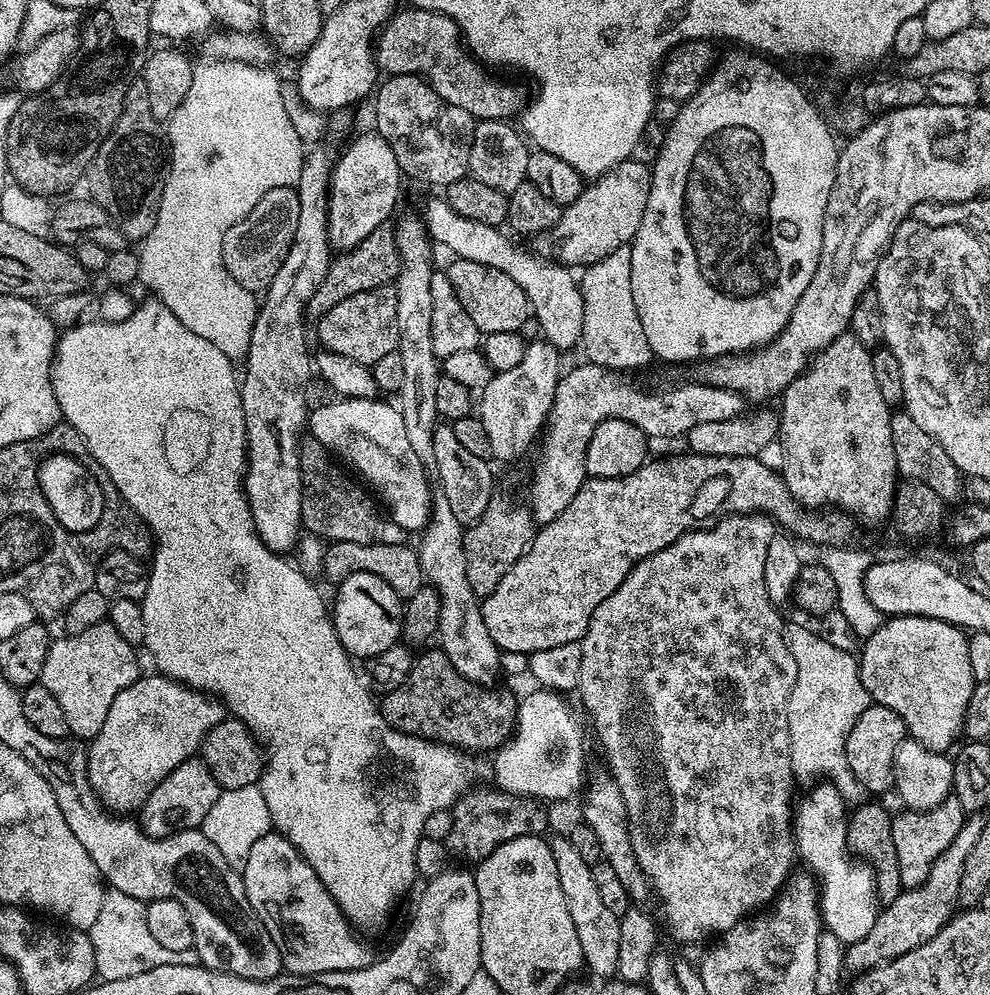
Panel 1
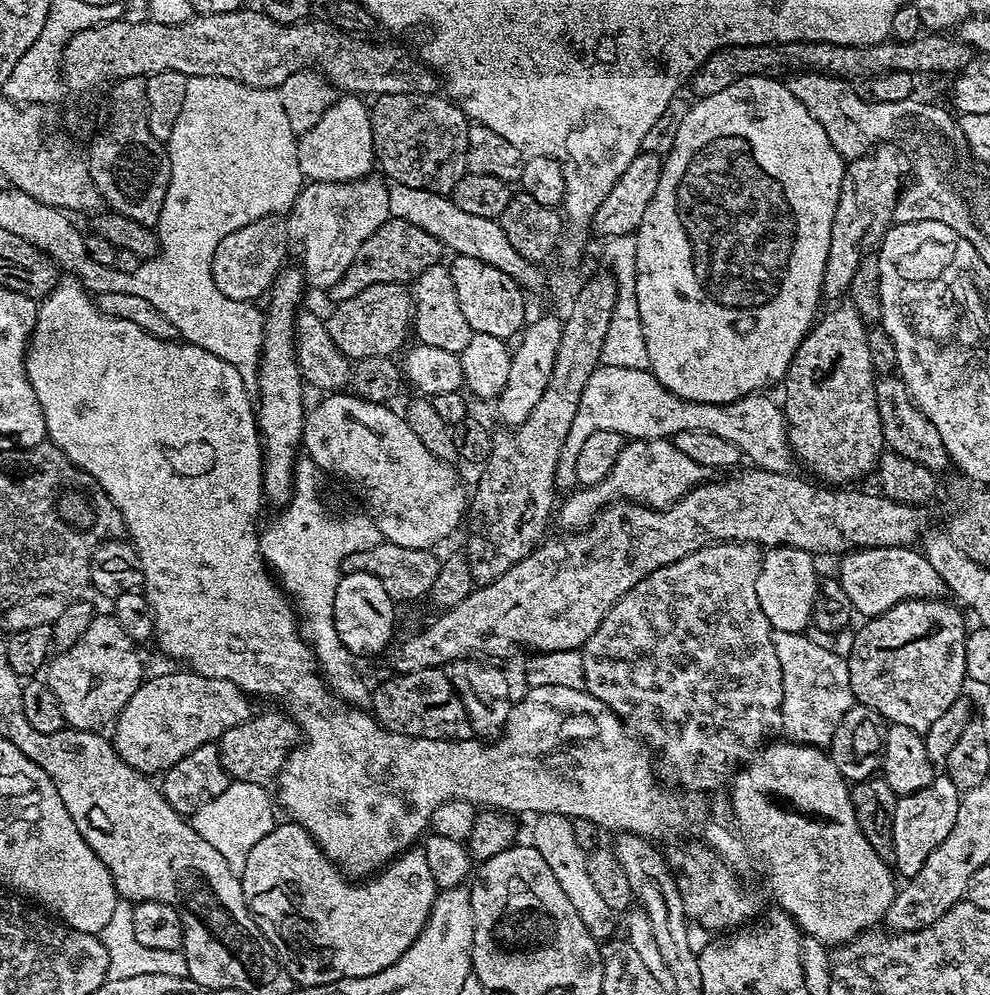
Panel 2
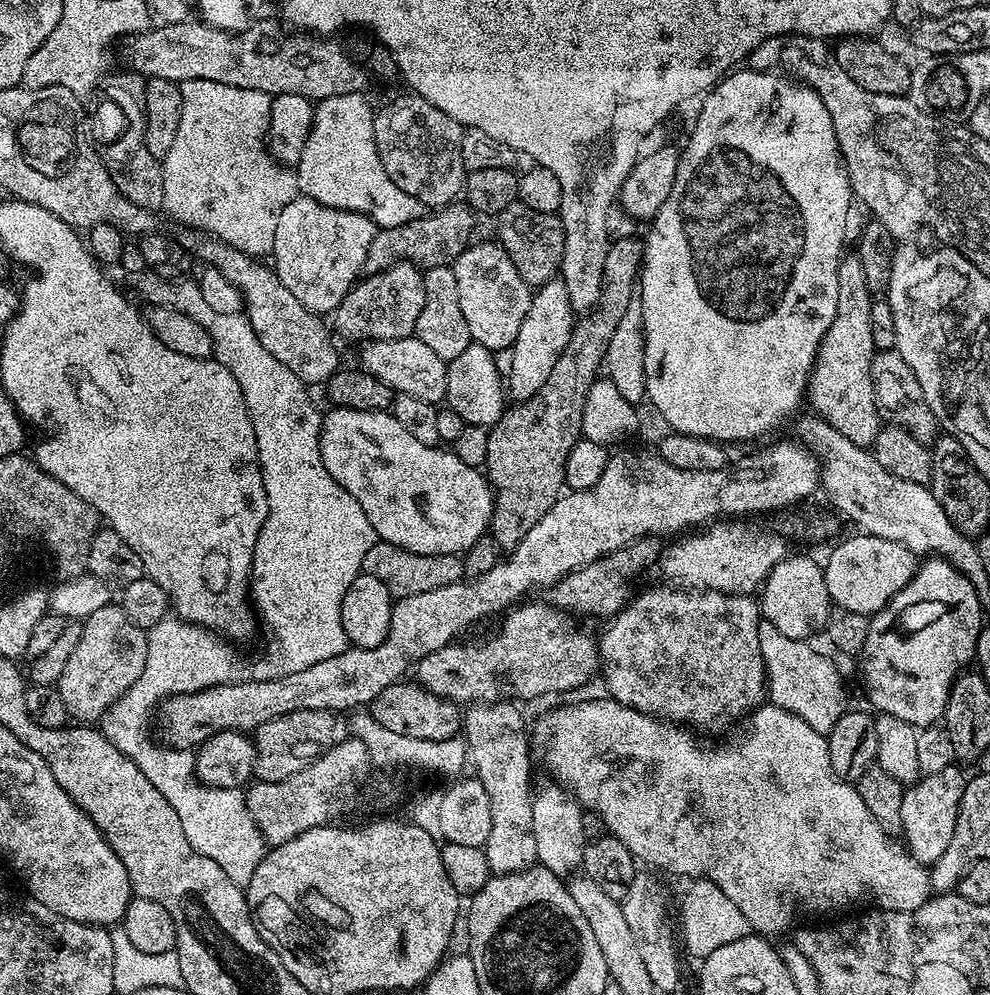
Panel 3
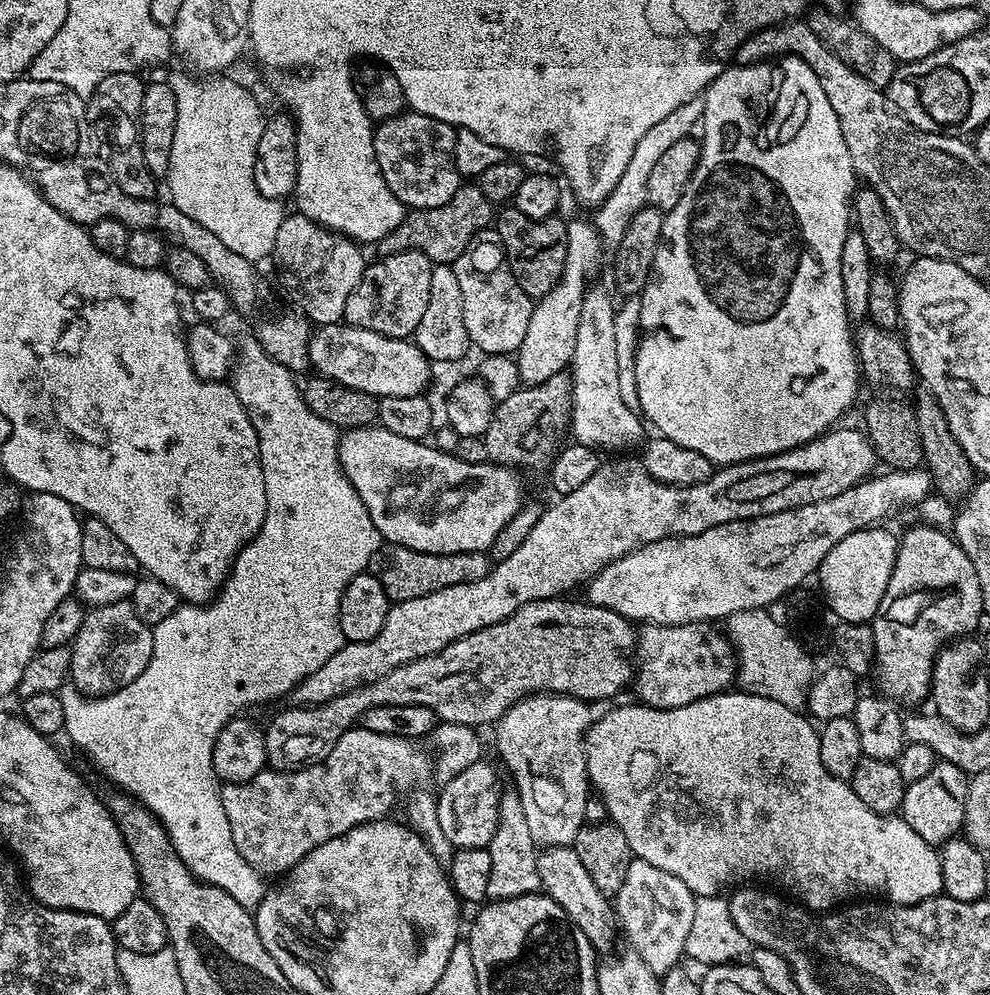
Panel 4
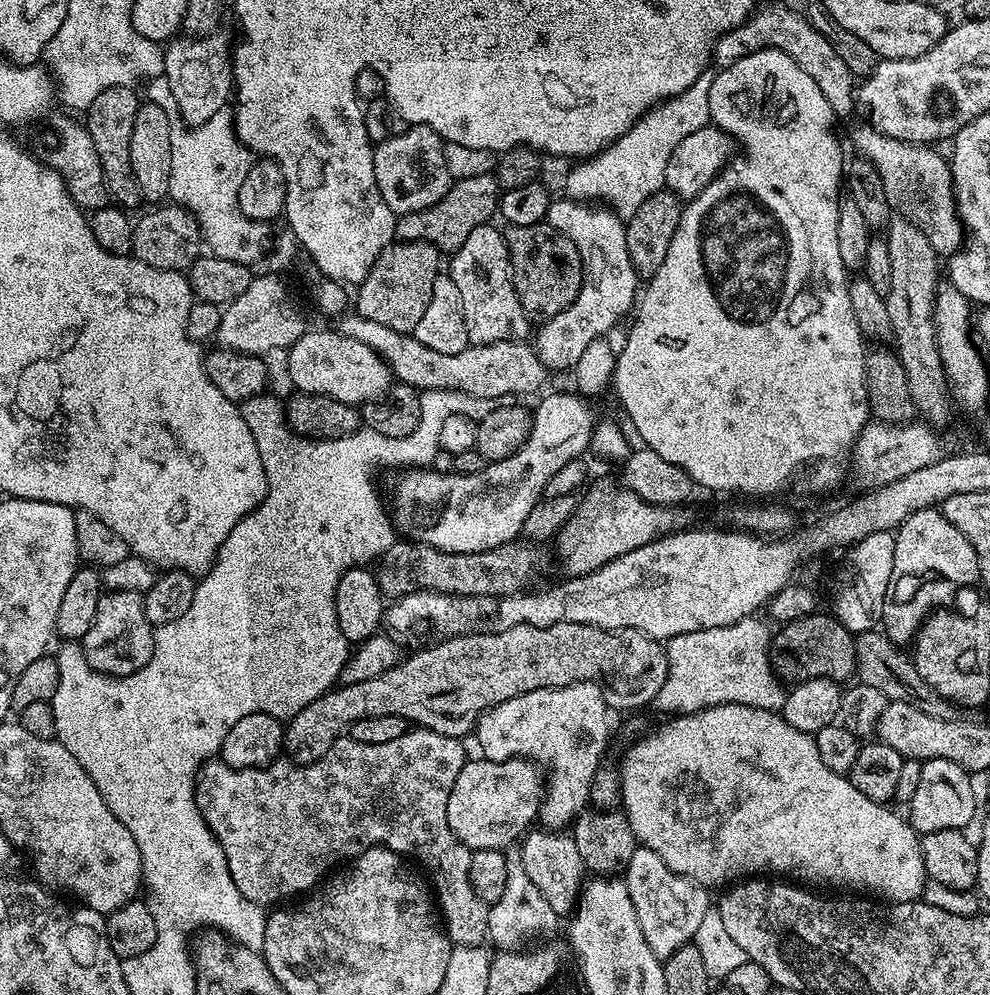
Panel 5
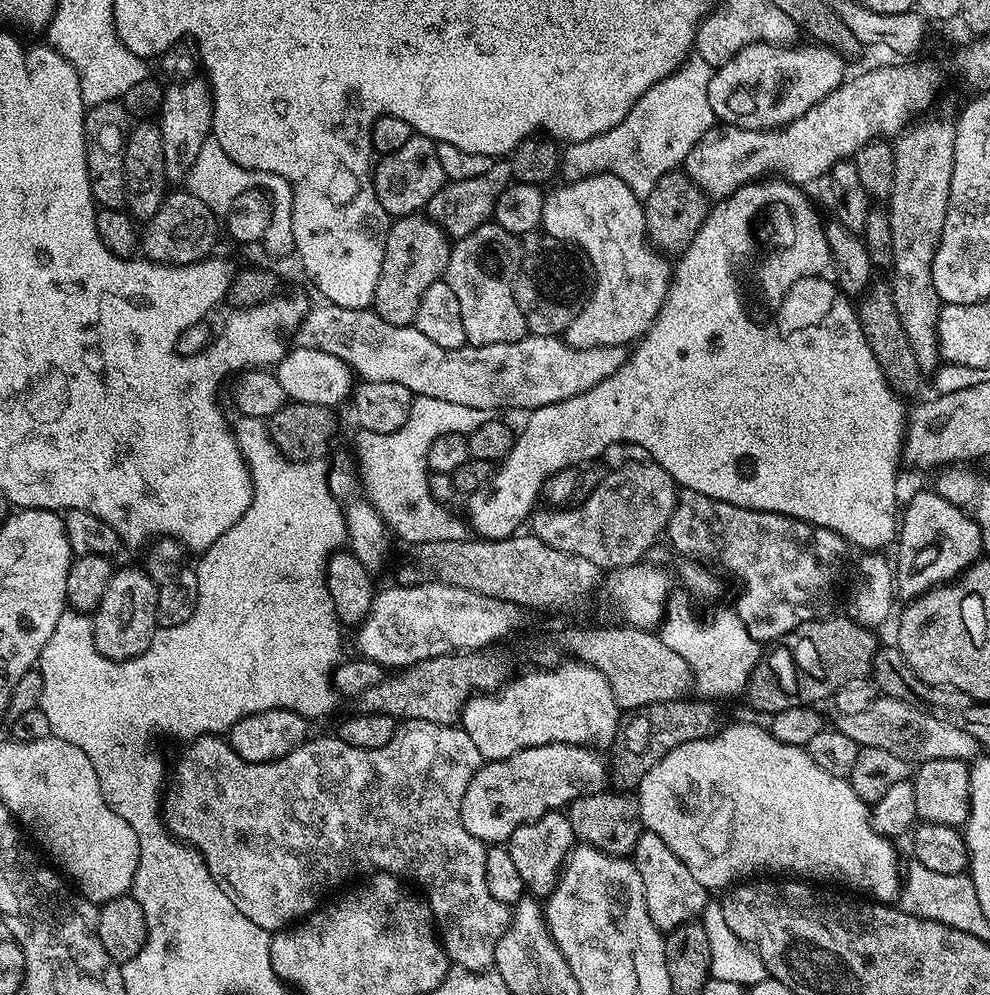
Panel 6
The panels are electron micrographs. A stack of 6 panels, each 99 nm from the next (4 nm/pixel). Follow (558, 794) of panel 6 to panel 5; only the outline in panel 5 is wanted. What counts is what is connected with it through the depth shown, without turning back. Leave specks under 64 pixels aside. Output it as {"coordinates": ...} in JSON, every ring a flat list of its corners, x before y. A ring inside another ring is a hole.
{"coordinates":[[469,759,462,766,458,778,454,778,454,790,450,790,450,802,446,802,446,822,450,822,450,830,454,830,467,848,507,849,510,846,507,844,516,839,519,841,539,817,546,787,545,777,531,760,475,759]]}

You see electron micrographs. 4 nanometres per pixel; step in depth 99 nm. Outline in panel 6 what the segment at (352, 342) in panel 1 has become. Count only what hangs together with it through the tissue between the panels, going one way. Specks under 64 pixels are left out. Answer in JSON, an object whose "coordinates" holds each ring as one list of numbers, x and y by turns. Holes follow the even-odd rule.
{"coordinates":[[413,214,393,219,388,226,382,274,374,290,372,308,394,326,415,325,418,304,429,286,447,273,452,253,450,237,427,214]]}

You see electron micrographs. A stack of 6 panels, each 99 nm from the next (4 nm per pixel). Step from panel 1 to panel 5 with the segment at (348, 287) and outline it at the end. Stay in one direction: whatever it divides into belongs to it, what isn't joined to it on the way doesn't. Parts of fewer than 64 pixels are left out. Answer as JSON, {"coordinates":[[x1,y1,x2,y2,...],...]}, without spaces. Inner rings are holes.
{"coordinates":[[495,175,479,176,455,181,448,191,434,206,426,206,426,210,414,210,405,216,396,217,396,240,421,240,433,244,440,253,451,254,459,250,462,242,470,238,478,226,489,223,497,215,500,207,502,189]]}

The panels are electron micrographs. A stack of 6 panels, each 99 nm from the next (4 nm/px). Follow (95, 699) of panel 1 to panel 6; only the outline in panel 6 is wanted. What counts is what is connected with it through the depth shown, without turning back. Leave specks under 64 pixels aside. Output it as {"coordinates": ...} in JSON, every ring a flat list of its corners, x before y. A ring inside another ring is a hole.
{"coordinates":[[120,568,113,571,106,595,92,616,92,633,96,651,111,660,129,660,141,656,150,646,158,627,156,607,158,606,158,585,140,568]]}

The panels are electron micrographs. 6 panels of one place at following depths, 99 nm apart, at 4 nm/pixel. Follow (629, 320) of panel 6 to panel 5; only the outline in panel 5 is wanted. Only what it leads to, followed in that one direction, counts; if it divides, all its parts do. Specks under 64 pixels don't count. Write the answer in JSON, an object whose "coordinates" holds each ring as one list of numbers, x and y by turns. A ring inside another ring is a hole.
{"coordinates":[[567,198,553,199,548,207,546,223,558,229,574,246,578,246,578,254,584,263,584,281,580,287,578,298,566,310,547,317,544,324,534,336,534,347,540,361,549,369,575,369,578,358,582,358,582,350,590,346,590,342,607,337,608,331,633,311,638,300,636,279,638,273,632,265,628,249,628,229,625,221,607,206,596,202,577,202]]}

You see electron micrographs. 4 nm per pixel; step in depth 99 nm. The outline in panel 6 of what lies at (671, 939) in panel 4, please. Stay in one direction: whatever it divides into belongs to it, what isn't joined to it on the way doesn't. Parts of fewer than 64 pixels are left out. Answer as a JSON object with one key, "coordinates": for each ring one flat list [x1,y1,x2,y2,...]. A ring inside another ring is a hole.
{"coordinates":[[647,830,641,831,638,842,630,853,630,859,636,865,638,874,642,876,642,890,646,894,646,910,650,912,654,926,661,932,667,934,673,932,678,926,693,923,710,902,709,889,704,888,702,882,698,882,698,878,694,878,694,874,690,874,690,870,686,870,682,858,678,858,678,854,674,854,674,850,670,850,670,846,666,846,666,842,662,842,662,838,658,838,658,834]]}

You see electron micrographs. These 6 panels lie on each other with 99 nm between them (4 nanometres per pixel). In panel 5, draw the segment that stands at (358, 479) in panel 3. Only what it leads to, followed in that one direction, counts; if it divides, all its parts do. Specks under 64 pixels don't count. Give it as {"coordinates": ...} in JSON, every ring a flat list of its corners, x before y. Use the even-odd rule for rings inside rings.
{"coordinates":[[575,391,569,392,552,392,544,401,541,402,537,408,532,412,532,429,528,435,528,440,524,445,514,454,510,454,501,460,494,460,485,463,482,470,478,470,478,474,462,474,461,472,436,472,431,466,416,466,408,472,396,484,396,512,394,508,394,523,401,533,409,540,415,540,418,544,429,544,442,550,443,552,465,552,466,554,474,554,482,550,494,550,503,544,513,543,521,535,523,530,523,523,526,520,527,514,533,509,534,504,538,503,541,497,544,496,544,487,546,482,550,482,550,478,554,478,554,473,562,470,562,466,566,466,566,462,571,460,578,460,589,451,592,443,592,431,596,428,598,423,598,415,591,408,589,401,585,397,577,394]]}

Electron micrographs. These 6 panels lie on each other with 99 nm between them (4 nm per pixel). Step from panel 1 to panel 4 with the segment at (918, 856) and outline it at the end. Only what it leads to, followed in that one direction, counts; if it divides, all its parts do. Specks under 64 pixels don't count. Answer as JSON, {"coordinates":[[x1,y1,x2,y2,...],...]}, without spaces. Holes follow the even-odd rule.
{"coordinates":[[940,760,932,767,930,774,905,787,899,815,903,816,910,830,914,830,914,834,918,834,918,838,922,838,927,844,944,844,964,827,969,779,969,773,950,762]]}

